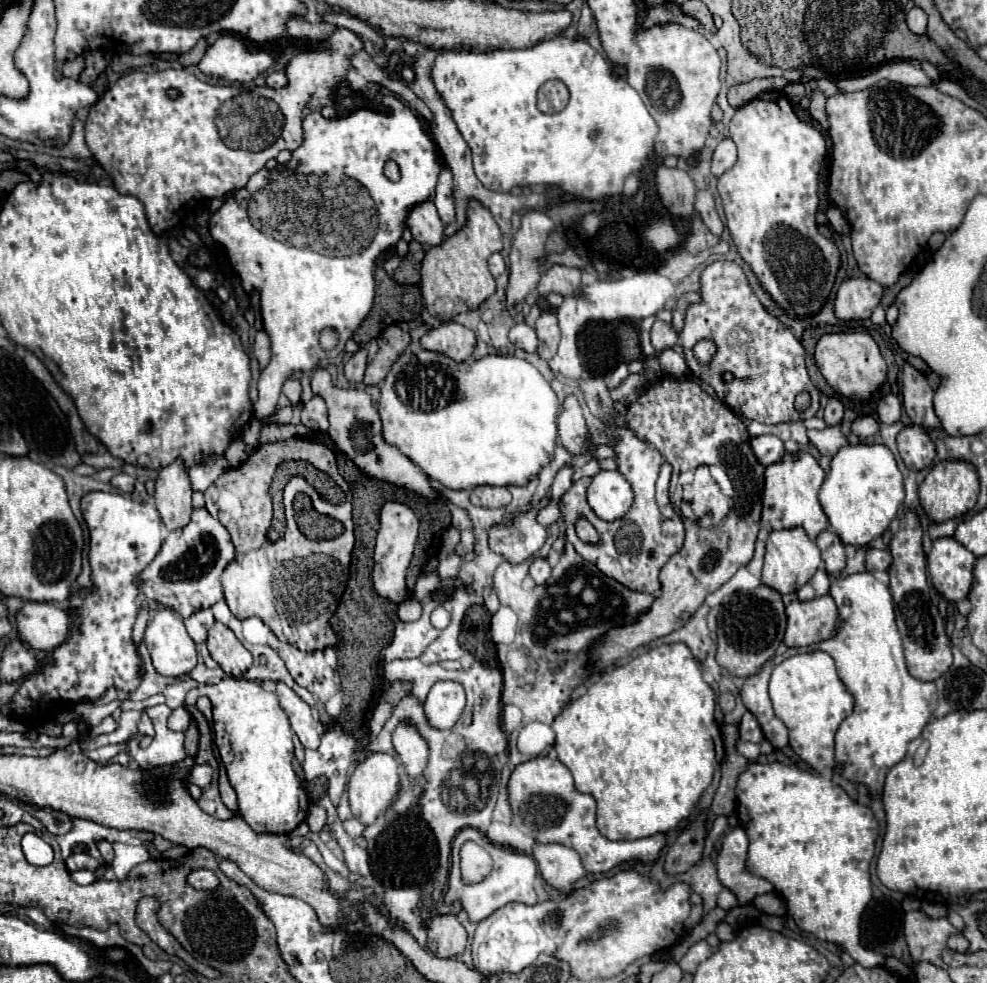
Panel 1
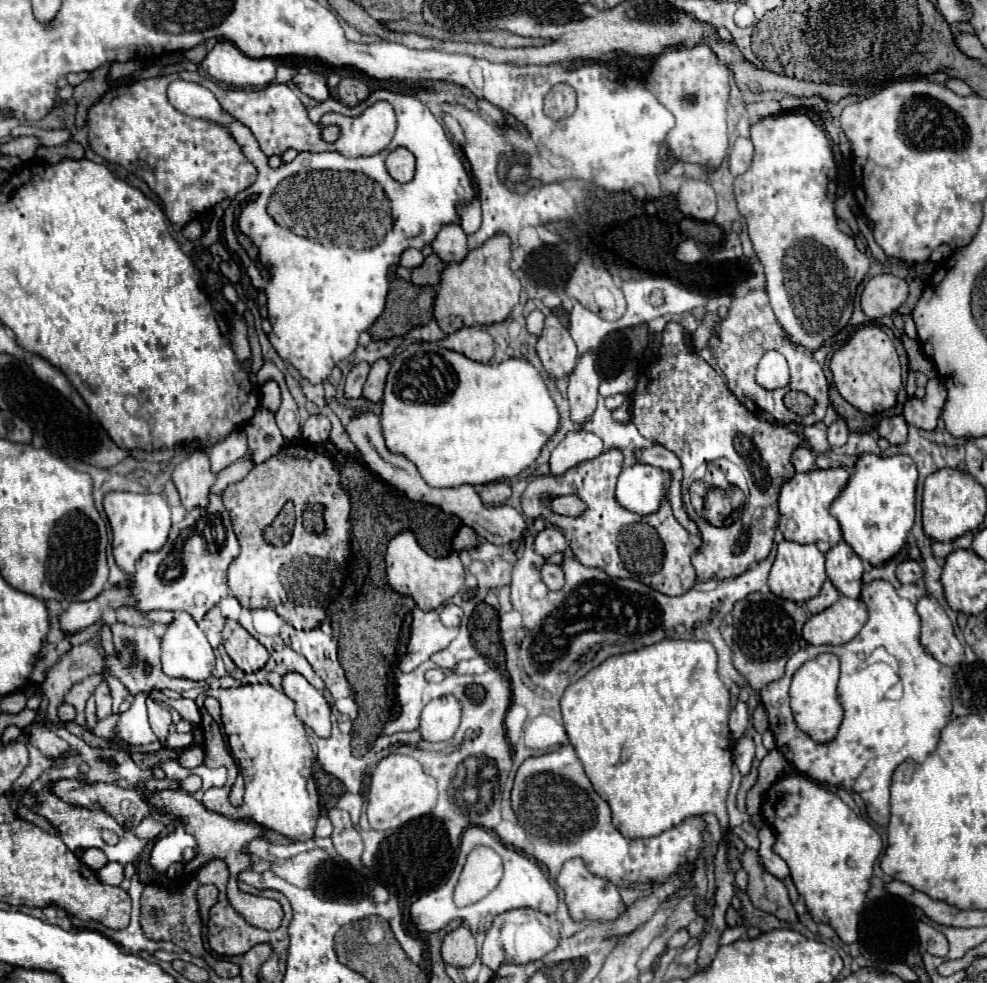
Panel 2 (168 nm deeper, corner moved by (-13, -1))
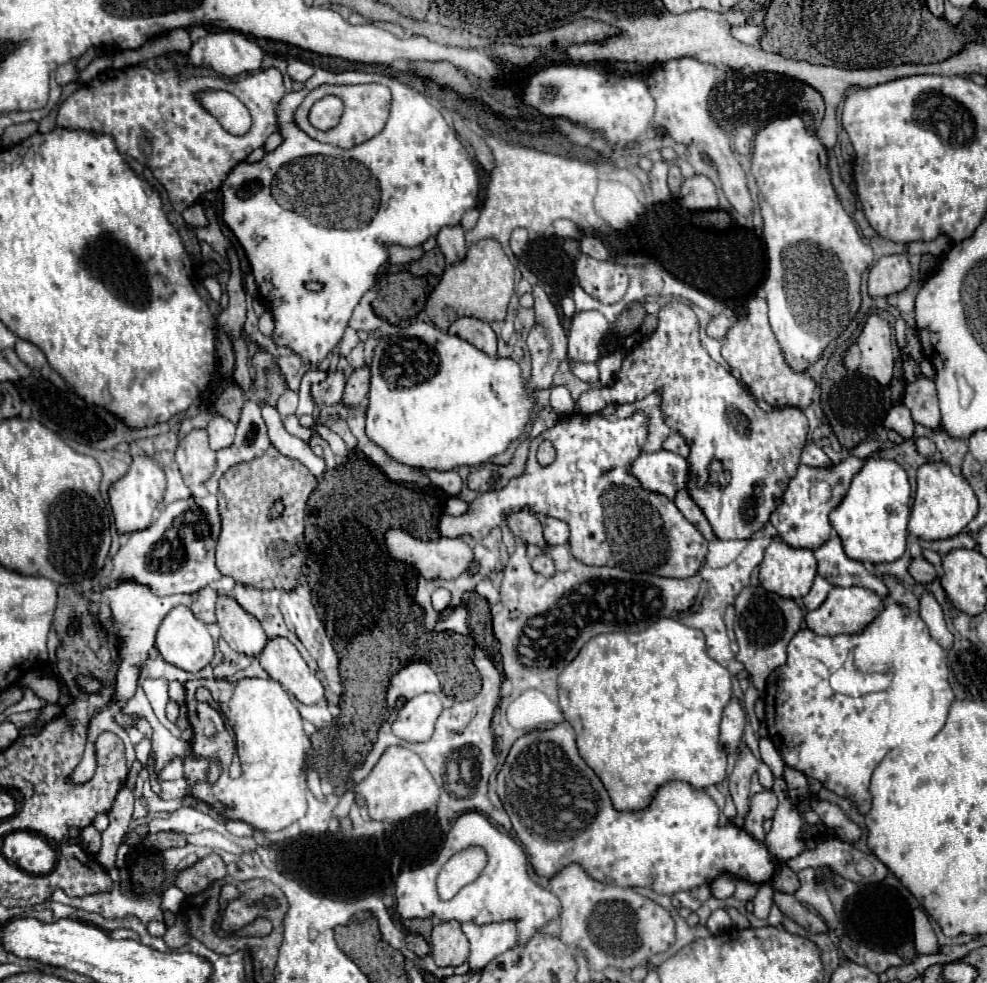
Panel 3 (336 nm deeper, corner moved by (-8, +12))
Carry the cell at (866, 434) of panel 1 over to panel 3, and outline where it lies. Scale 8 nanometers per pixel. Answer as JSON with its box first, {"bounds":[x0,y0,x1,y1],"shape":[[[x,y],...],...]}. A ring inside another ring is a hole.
{"bounds":[883,404,915,438],"shape":[[[903,404],[893,406],[893,408],[887,412],[883,424],[885,424],[885,428],[895,430],[895,432],[901,434],[903,438],[911,438],[911,436],[913,436],[913,426],[915,426],[915,422],[913,422],[913,418],[911,418],[911,412],[909,412]]]}

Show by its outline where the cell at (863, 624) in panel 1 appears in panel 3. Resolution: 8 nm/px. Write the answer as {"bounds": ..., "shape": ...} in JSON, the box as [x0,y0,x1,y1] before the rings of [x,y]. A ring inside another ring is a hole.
{"bounds":[765,574,953,814],"shape":[[[881,574],[881,580],[889,590],[889,594],[883,598],[885,608],[861,634],[815,636],[809,628],[799,630],[795,634],[795,638],[789,644],[791,652],[787,652],[787,662],[773,670],[773,674],[767,680],[767,696],[773,698],[767,698],[765,702],[767,704],[765,722],[769,726],[769,738],[781,752],[785,764],[811,778],[821,780],[823,786],[827,786],[835,794],[851,798],[861,814],[867,814],[871,810],[873,798],[869,792],[869,782],[873,770],[883,760],[883,756],[893,746],[899,746],[905,740],[905,734],[919,734],[923,738],[937,736],[947,720],[947,710],[953,702],[953,692],[947,682],[949,676],[947,652],[941,650],[941,646],[937,646],[925,622],[919,618],[917,596],[891,574]],[[851,652],[855,668],[859,672],[879,672],[885,664],[893,664],[895,668],[893,684],[885,692],[865,694],[859,698],[833,692],[833,688],[829,686],[829,676],[845,664]]]}

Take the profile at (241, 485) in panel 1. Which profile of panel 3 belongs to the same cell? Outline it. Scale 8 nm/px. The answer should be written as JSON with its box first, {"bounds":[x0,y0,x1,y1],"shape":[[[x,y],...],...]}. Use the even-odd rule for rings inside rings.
{"bounds":[217,446,317,590],"shape":[[[275,446],[253,462],[229,468],[219,482],[219,514],[223,522],[217,542],[219,572],[259,590],[293,590],[301,578],[295,560],[305,562],[311,552],[303,540],[303,510],[315,482],[317,478],[299,460],[283,456]],[[277,498],[283,500],[285,512],[279,520],[271,520],[269,508]]]}

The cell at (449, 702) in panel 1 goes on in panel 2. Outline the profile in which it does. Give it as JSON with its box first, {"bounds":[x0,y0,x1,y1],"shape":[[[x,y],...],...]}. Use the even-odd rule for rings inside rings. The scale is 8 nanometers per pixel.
{"bounds":[418,695,462,743],"shape":[[[452,695],[438,697],[422,709],[418,731],[420,731],[422,739],[426,739],[430,743],[446,741],[458,729],[460,717],[462,717],[460,703]]]}

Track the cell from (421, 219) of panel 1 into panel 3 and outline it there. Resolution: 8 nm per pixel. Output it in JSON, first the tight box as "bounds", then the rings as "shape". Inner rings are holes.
{"bounds":[437,226,467,264],"shape":[[[445,226],[439,230],[437,244],[439,244],[441,252],[445,254],[447,264],[455,264],[461,258],[465,258],[467,244],[465,244],[463,234],[465,234],[465,230],[461,226]]]}

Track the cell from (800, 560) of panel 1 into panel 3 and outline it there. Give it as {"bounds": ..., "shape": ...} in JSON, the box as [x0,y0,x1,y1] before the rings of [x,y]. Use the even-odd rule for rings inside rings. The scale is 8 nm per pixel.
{"bounds":[759,536,817,600],"shape":[[[779,536],[771,540],[759,566],[759,582],[783,598],[801,600],[813,586],[817,560],[809,548],[793,548]]]}

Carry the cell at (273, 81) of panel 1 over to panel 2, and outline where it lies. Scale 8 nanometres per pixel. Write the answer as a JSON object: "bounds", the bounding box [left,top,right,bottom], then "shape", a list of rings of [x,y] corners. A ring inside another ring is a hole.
{"bounds":[292,70,330,101],"shape":[[[300,70],[298,75],[292,79],[294,85],[308,97],[316,99],[316,101],[326,101],[330,97],[326,81],[322,75],[309,70]]]}

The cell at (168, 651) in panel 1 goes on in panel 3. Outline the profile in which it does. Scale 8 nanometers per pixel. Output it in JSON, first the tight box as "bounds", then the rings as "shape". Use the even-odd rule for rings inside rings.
{"bounds":[155,606,213,672],"shape":[[[177,606],[165,616],[165,620],[159,626],[155,646],[165,662],[187,672],[199,672],[213,658],[213,640],[207,632],[207,626],[199,618],[195,618],[195,614],[187,606]]]}

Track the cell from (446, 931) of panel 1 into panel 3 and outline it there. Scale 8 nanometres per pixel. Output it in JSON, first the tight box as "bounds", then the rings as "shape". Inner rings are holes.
{"bounds":[431,922,469,966],"shape":[[[441,922],[431,932],[433,958],[439,966],[459,966],[469,956],[469,940],[461,930],[461,922]]]}

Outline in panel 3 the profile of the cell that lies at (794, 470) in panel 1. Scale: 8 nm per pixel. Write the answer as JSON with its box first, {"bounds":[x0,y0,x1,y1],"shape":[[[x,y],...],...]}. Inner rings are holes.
{"bounds":[771,456,863,550],"shape":[[[853,456],[841,460],[835,466],[823,466],[823,468],[813,468],[813,466],[801,464],[797,468],[797,474],[791,478],[787,490],[783,492],[781,504],[771,514],[771,524],[775,526],[779,538],[785,540],[789,546],[811,548],[811,550],[825,544],[833,530],[831,522],[829,522],[829,512],[847,494],[849,482],[861,466],[863,466],[863,460],[853,458]]]}

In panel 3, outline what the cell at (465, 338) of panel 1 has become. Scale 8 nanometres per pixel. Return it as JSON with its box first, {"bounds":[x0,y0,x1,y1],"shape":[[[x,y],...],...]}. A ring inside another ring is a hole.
{"bounds":[449,318,497,356],"shape":[[[457,318],[449,326],[449,334],[455,334],[455,336],[467,340],[469,344],[473,344],[479,350],[483,350],[489,356],[497,354],[495,332],[483,320],[477,320],[477,318]]]}

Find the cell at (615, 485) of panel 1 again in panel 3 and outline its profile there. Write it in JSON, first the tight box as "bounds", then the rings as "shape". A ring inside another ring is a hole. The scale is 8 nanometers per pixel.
{"bounds":[627,450,689,500],"shape":[[[659,450],[659,452],[641,452],[627,468],[627,472],[639,480],[643,490],[665,494],[669,500],[675,498],[675,492],[685,488],[689,466],[687,460],[679,454]]]}

